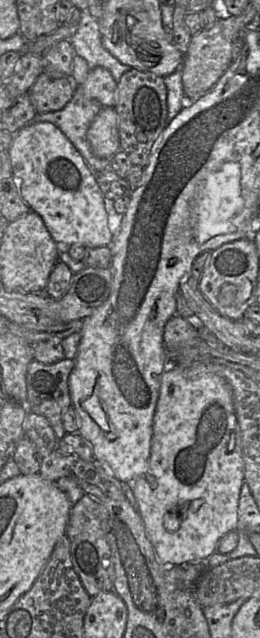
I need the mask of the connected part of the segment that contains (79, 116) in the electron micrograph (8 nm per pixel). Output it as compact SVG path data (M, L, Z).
M75 88L72 99L63 109L37 114L32 122L50 122L58 127L83 156L96 177L97 172L111 168L110 160L98 158L92 153L86 136L101 109L98 101L85 98L81 88Z

